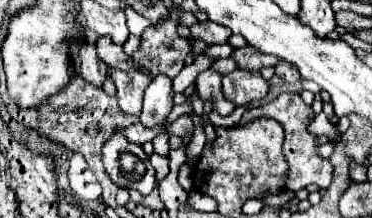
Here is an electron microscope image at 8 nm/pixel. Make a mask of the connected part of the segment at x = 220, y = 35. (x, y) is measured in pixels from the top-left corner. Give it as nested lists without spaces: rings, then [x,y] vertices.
[[[197,21],[189,29],[191,29],[193,37],[203,39],[205,43],[227,43],[229,37],[231,37],[231,29],[227,29],[223,25],[217,25],[213,21],[205,21],[205,23]]]

